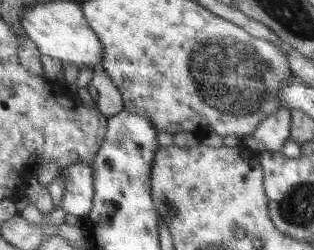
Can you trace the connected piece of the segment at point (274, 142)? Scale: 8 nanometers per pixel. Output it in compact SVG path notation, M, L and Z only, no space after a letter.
M282 107L266 117L253 132L254 140L262 142L265 149L280 151L290 136L291 111Z

